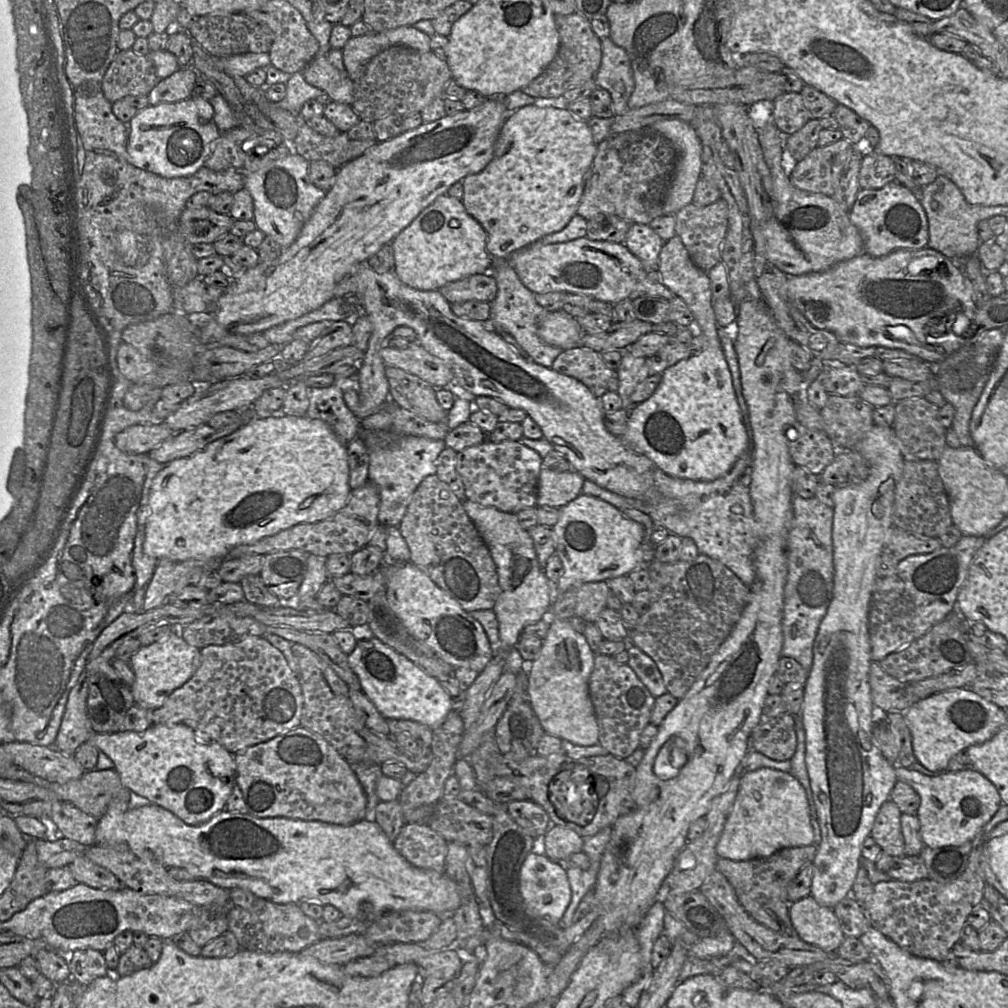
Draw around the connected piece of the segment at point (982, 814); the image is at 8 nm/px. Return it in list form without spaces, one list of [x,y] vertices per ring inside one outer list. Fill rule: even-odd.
[[[900,765],[895,766],[897,781],[908,784],[920,797],[915,813],[924,846],[942,848],[971,842],[1002,805],[994,785],[976,770],[941,772],[933,777]]]

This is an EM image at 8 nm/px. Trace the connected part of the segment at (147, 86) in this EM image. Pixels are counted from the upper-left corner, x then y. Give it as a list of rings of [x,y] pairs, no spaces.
[[[131,48],[118,51],[102,79],[104,97],[114,103],[126,96],[146,96],[158,83],[155,66],[148,55],[138,55]]]

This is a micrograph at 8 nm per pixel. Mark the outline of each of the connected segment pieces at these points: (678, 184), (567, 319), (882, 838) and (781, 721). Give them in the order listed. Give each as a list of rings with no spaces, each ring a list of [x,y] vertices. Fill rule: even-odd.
[[[679,119],[656,121],[649,129],[670,141],[678,153],[677,163],[663,203],[664,215],[675,215],[680,209],[692,203],[696,184],[702,176],[701,141],[689,123]]]
[[[549,311],[538,327],[539,337],[563,350],[579,347],[586,331],[576,317],[566,311]]]
[[[888,800],[880,807],[869,837],[891,857],[904,855],[904,839],[901,832],[901,812],[894,802]]]
[[[786,713],[763,719],[752,731],[749,746],[772,760],[790,760],[797,747],[794,716]]]

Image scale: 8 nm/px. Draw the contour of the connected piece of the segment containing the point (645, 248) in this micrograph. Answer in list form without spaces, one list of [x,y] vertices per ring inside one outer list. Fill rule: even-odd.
[[[631,224],[624,245],[644,266],[645,270],[656,270],[663,239],[648,224]]]

